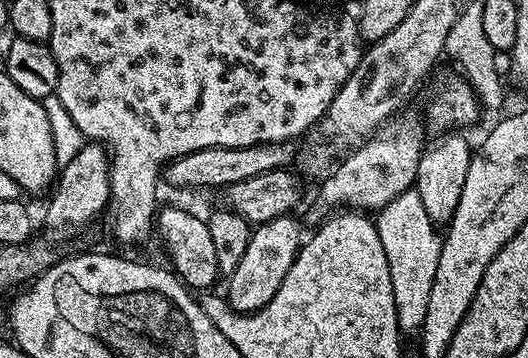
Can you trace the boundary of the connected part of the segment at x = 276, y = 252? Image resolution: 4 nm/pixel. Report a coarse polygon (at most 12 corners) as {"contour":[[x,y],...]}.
{"contour":[[296,216],[262,221],[227,279],[229,306],[254,313],[303,244]]}

